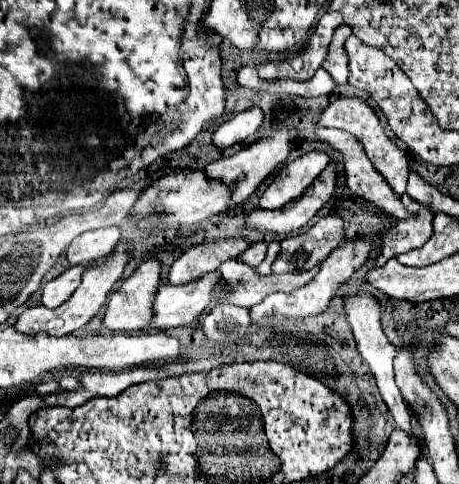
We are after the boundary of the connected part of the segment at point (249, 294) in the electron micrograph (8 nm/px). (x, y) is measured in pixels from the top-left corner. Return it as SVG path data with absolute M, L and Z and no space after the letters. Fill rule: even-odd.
M227 260L223 268L219 268L225 284L225 292L221 300L225 304L235 304L235 306L255 306L263 298L267 298L273 292L291 292L295 288L305 286L317 272L321 264L307 270L307 272L297 272L297 274L271 274L271 276L261 276L247 264L241 264L239 260Z

